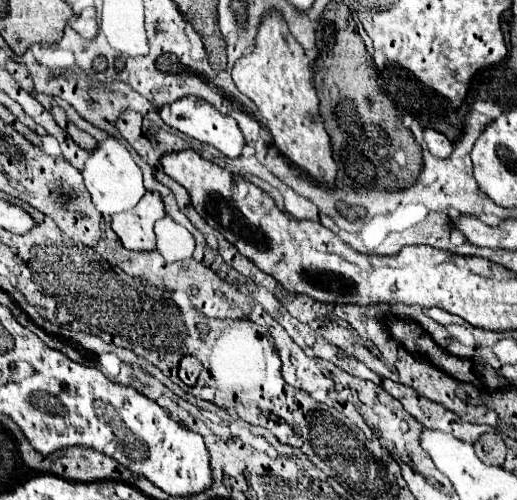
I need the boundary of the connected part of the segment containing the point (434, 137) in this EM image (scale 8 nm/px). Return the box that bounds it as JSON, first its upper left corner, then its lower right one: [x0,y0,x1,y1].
[424,128,452,158]

